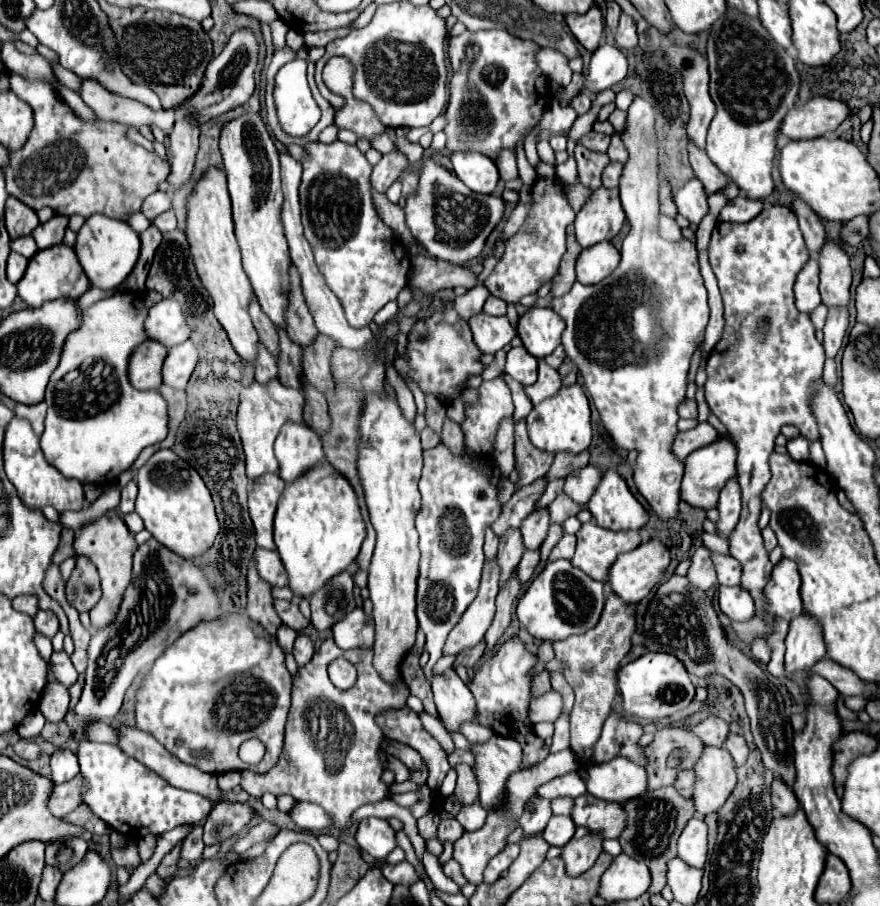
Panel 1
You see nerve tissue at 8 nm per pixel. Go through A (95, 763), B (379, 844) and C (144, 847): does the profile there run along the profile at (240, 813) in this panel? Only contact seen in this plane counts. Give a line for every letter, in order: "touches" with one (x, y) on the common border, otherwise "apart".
A: touches (207, 815)
B: apart
C: apart

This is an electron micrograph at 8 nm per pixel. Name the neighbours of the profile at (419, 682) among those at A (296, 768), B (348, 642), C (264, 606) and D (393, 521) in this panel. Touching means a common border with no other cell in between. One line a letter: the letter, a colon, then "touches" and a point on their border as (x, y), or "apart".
A: touches (407, 686)
B: apart
C: apart
D: touches (406, 654)

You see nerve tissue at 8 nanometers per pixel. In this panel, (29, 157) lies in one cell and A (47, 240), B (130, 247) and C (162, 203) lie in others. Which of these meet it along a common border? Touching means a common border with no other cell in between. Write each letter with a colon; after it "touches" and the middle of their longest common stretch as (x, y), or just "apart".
A: touches (62, 214)
B: touches (107, 215)
C: touches (146, 198)

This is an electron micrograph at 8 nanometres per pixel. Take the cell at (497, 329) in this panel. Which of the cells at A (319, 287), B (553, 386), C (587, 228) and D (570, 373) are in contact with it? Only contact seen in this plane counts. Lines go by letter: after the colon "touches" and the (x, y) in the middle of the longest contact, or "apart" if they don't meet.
A: apart
B: apart
C: apart
D: apart

